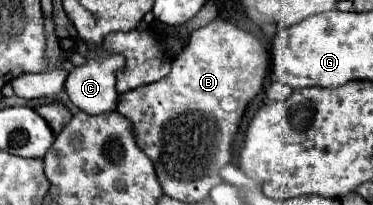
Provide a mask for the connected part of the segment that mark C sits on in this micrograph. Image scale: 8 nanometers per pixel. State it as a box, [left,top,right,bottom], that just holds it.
[66,52,124,114]

